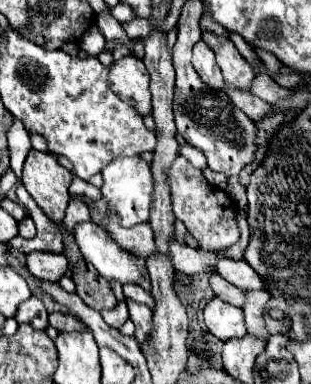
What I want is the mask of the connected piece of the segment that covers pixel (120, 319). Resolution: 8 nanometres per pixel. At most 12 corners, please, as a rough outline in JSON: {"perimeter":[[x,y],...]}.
{"perimeter":[[125,303],[101,309],[105,323],[119,329],[129,319]]}

